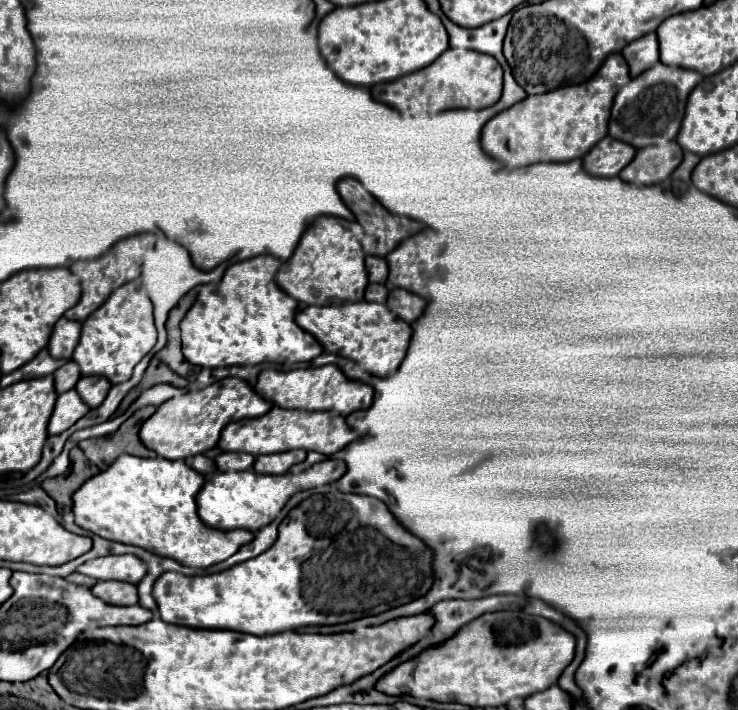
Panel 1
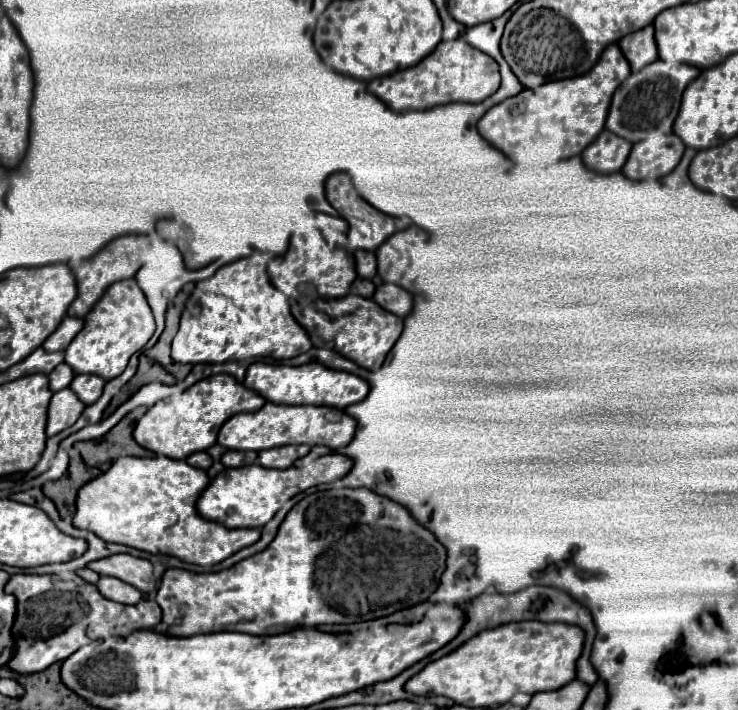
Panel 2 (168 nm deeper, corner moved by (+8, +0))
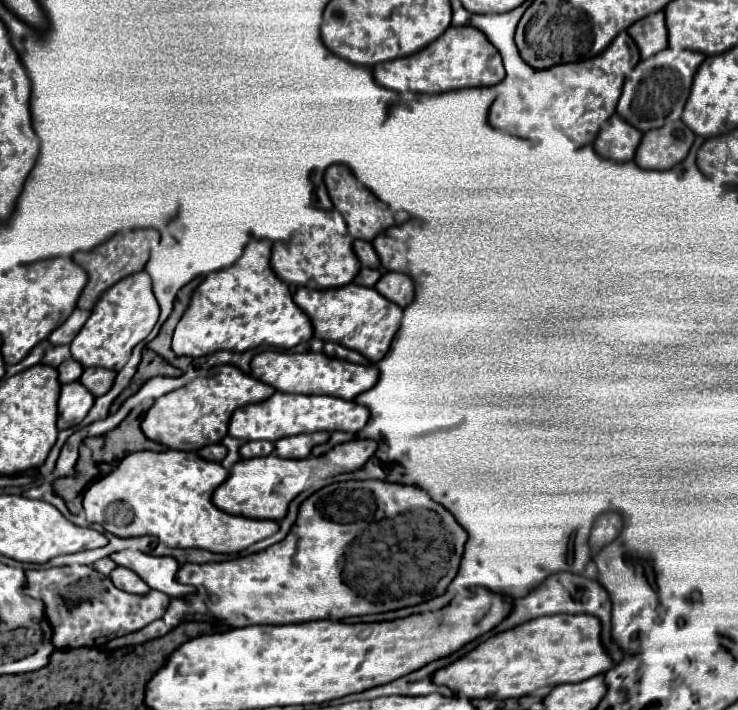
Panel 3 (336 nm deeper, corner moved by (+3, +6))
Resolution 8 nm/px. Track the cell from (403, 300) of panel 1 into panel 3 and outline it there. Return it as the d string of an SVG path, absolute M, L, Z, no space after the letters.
M389 271L381 277L381 281L377 281L375 289L389 301L397 303L399 307L407 307L413 301L413 281L409 275L405 273L395 273Z

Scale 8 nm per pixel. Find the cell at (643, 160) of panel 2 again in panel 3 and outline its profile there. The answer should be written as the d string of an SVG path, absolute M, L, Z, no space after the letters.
M683 121L663 125L643 135L635 153L635 163L641 169L671 169L687 157L693 141L695 133L685 127Z

